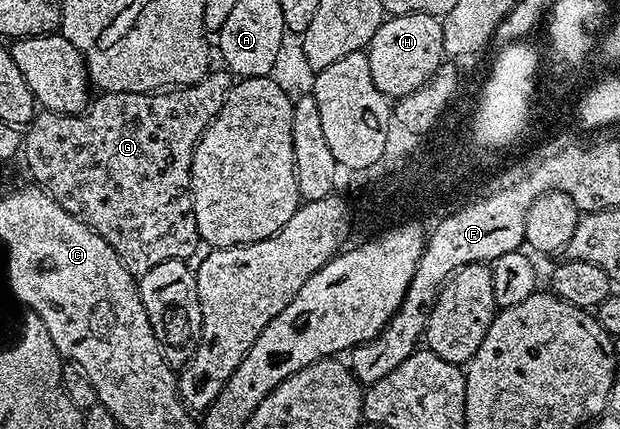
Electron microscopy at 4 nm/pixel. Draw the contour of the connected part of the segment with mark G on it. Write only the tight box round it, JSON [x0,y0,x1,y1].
[22,69,234,264]

